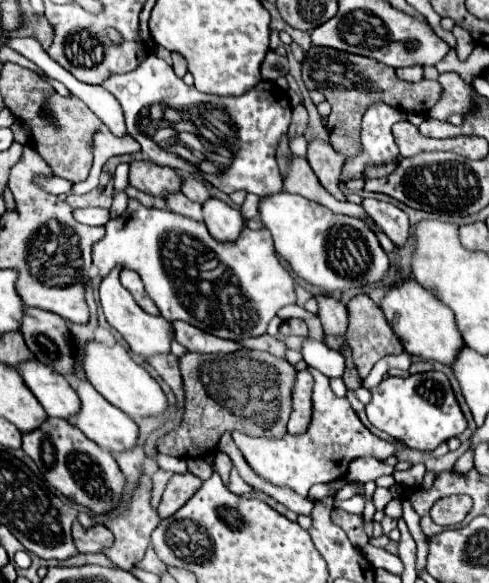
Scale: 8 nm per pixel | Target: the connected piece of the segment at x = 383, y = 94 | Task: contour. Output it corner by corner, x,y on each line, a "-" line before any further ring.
311,48
303,60
303,82
309,90
319,88
327,102
331,104
331,114
325,122
331,144
343,152
345,156
353,156
359,152
359,132
361,118
369,104
385,102
393,108
401,110
417,110
427,114
429,108
439,100
441,86
435,80
421,82
405,82
395,76
395,68
381,64
373,58
355,56
347,52
339,52
333,48

